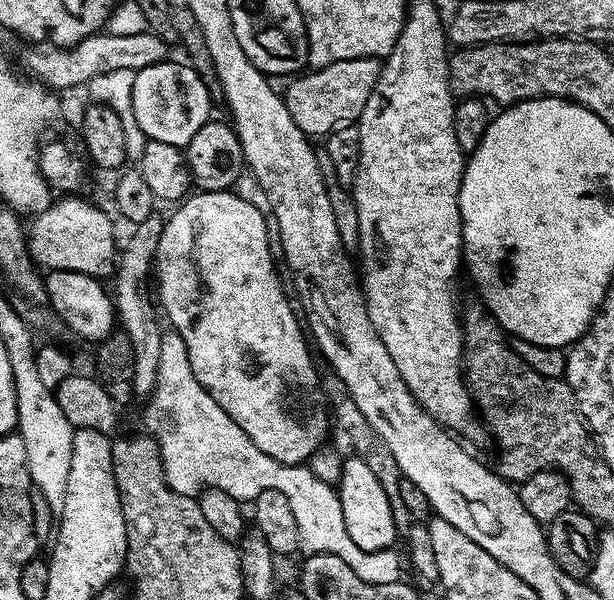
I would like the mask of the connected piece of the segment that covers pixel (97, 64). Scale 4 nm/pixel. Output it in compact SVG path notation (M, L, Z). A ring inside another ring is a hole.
M134 32L128 36L96 34L77 42L74 48L44 47L42 50L31 50L24 58L23 64L36 81L42 82L52 90L58 88L75 88L86 85L88 80L109 70L129 70L135 72L150 64L162 64L168 59L168 41L162 40L154 32Z

